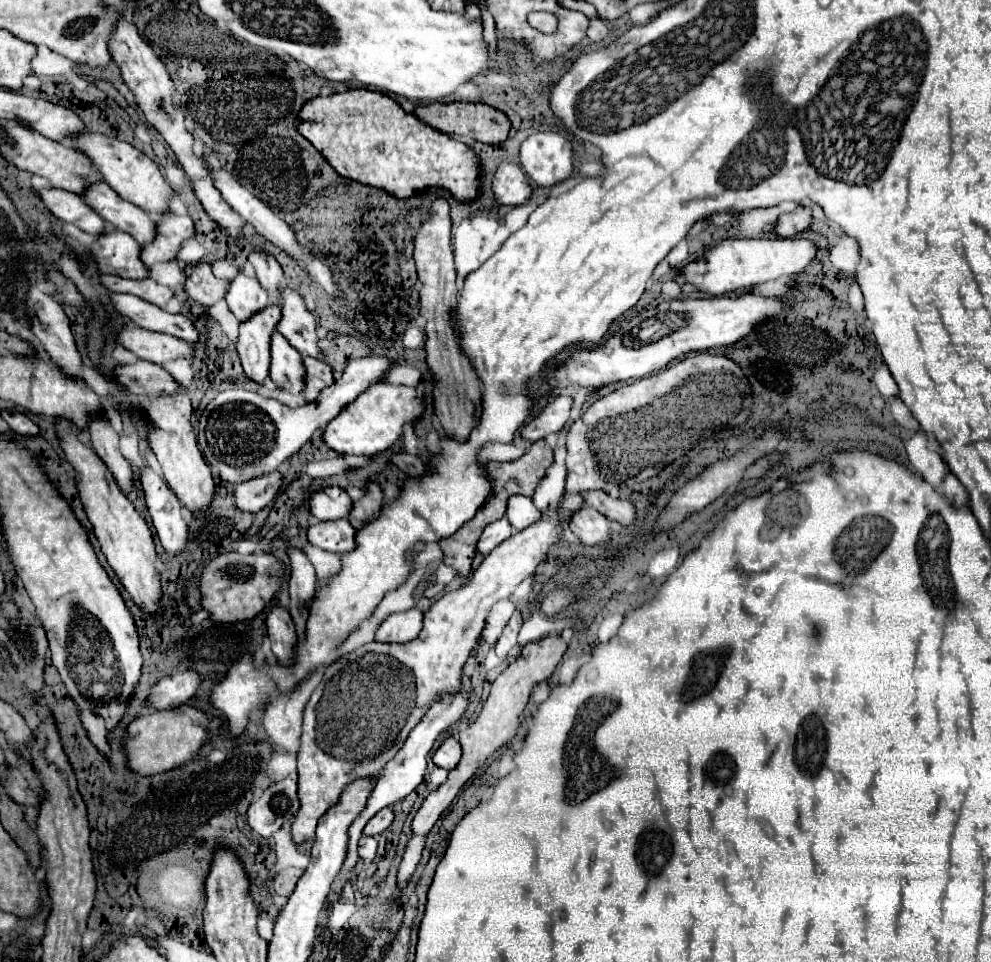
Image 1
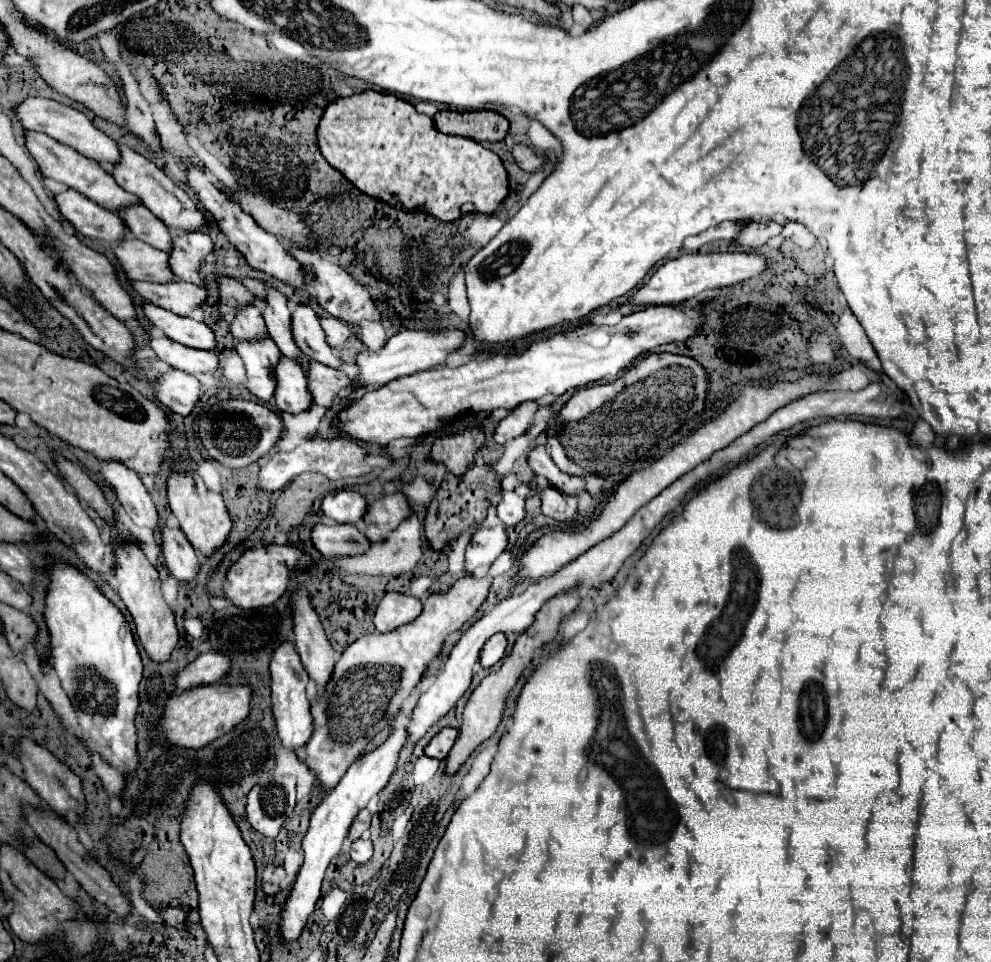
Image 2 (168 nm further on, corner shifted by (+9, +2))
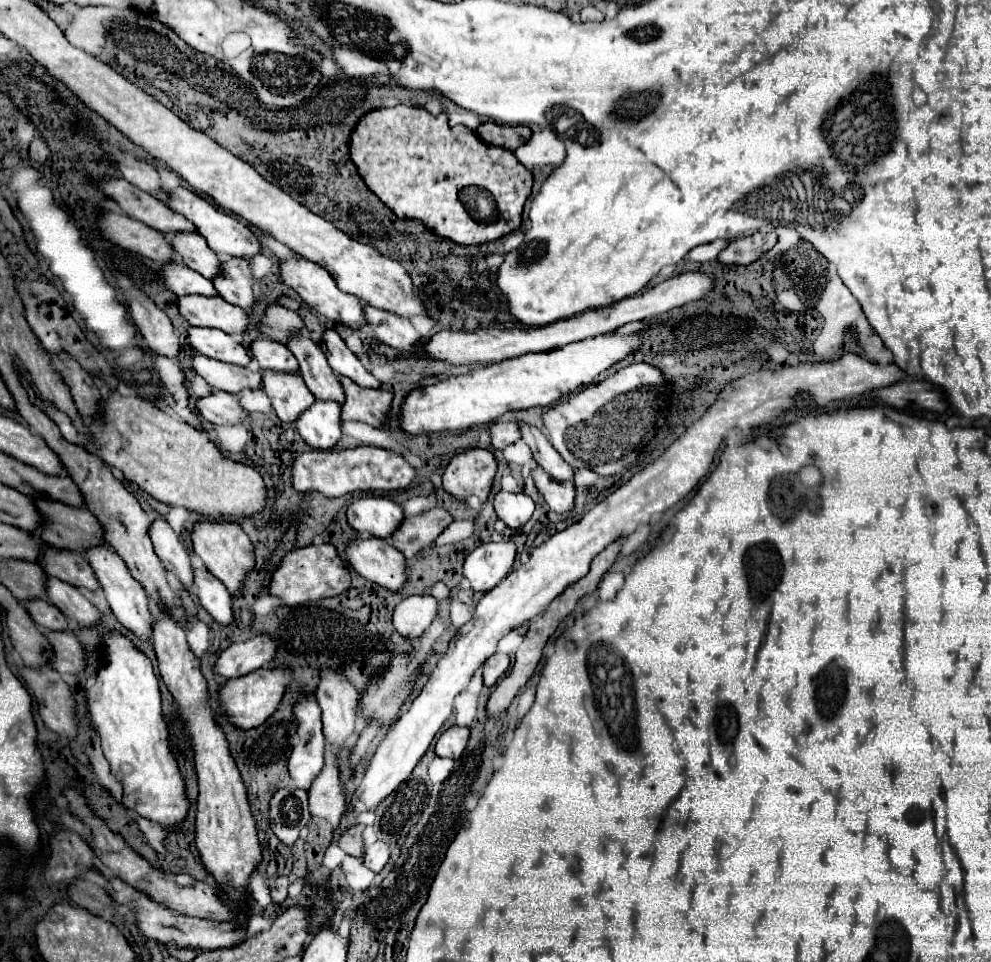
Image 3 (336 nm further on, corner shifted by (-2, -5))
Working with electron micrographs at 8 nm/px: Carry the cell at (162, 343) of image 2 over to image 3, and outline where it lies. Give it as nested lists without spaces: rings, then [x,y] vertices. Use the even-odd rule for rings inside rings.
[[[202,355],[194,357],[194,371],[200,377],[204,377],[212,389],[226,391],[226,393],[240,393],[244,389],[262,387],[260,371],[252,373],[248,367],[222,363],[210,357],[202,357]]]

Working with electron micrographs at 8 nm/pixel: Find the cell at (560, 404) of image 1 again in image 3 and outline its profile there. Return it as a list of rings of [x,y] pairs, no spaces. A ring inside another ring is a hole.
[[[498,421],[498,423],[492,423],[488,427],[490,431],[490,441],[496,449],[504,449],[506,445],[512,445],[520,439],[520,431],[518,431],[518,425],[512,423],[512,421]]]

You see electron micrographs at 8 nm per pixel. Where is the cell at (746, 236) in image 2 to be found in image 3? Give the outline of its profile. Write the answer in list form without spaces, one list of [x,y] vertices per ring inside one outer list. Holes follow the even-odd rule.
[[[752,233],[748,237],[740,237],[728,243],[726,249],[720,251],[718,261],[724,265],[750,265],[762,253],[776,245],[776,233]]]

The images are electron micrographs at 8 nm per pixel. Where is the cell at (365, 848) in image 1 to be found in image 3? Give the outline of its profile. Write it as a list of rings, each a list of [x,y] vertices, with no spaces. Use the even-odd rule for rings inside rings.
[[[384,841],[374,843],[374,845],[366,851],[366,857],[364,857],[366,867],[372,869],[374,873],[380,873],[382,867],[386,865],[386,861],[388,861],[388,855],[390,855],[390,851],[388,851],[388,845],[386,845]]]

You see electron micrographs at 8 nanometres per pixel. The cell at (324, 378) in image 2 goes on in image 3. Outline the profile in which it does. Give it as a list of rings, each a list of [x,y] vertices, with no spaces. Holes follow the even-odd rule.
[[[340,377],[340,383],[346,393],[346,403],[342,405],[342,419],[362,421],[376,429],[382,429],[388,421],[394,393],[386,389],[362,389],[346,377]]]

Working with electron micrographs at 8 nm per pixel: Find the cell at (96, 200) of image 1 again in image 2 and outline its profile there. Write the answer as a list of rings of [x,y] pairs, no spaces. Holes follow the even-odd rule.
[[[137,204],[135,208],[127,208],[127,212],[119,212],[119,214],[123,216],[127,230],[135,238],[139,238],[163,252],[171,250],[171,234],[167,230],[167,226],[155,214],[151,214],[143,204]]]

